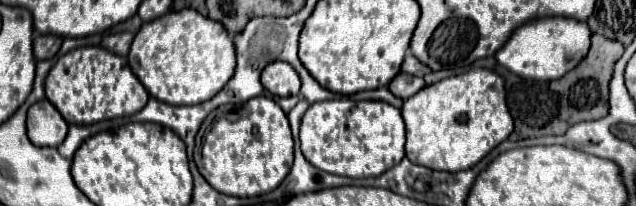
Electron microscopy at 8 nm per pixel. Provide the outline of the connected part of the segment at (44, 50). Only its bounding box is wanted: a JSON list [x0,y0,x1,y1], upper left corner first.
[34,36,62,60]

